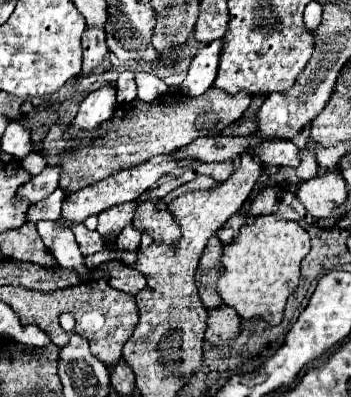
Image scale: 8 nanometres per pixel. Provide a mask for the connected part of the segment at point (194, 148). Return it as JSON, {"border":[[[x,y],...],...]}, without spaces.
{"border":[[[214,135],[214,137],[200,137],[196,141],[192,141],[190,145],[178,149],[172,153],[174,159],[186,159],[192,157],[196,161],[202,163],[210,163],[210,161],[230,161],[236,155],[240,157],[240,153],[244,153],[244,145],[248,145],[248,141],[252,141],[250,137],[224,137],[224,135]]]}

